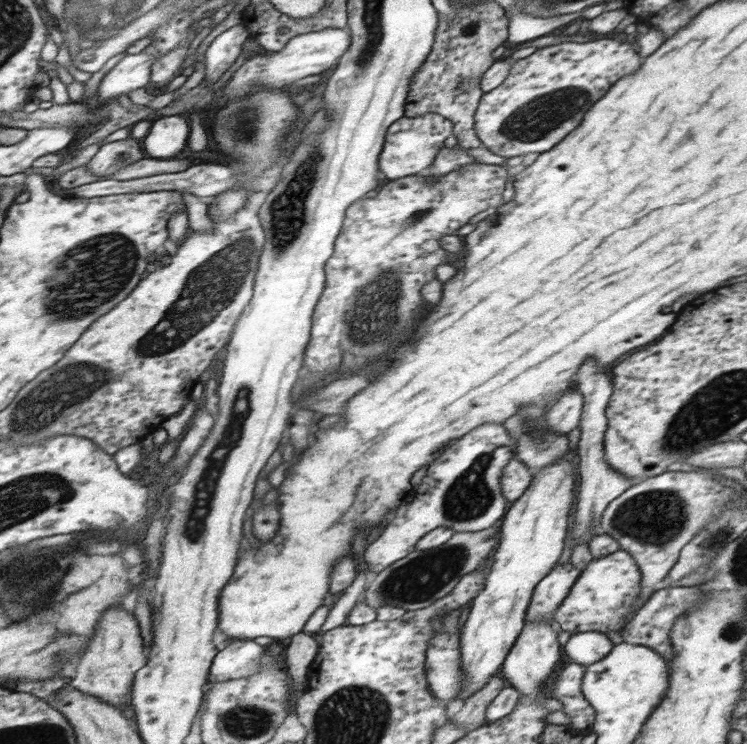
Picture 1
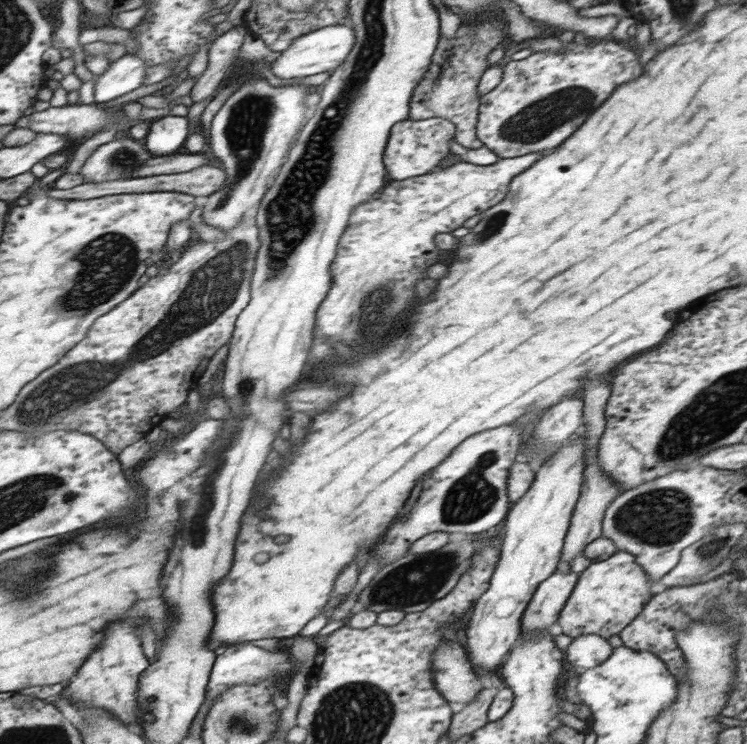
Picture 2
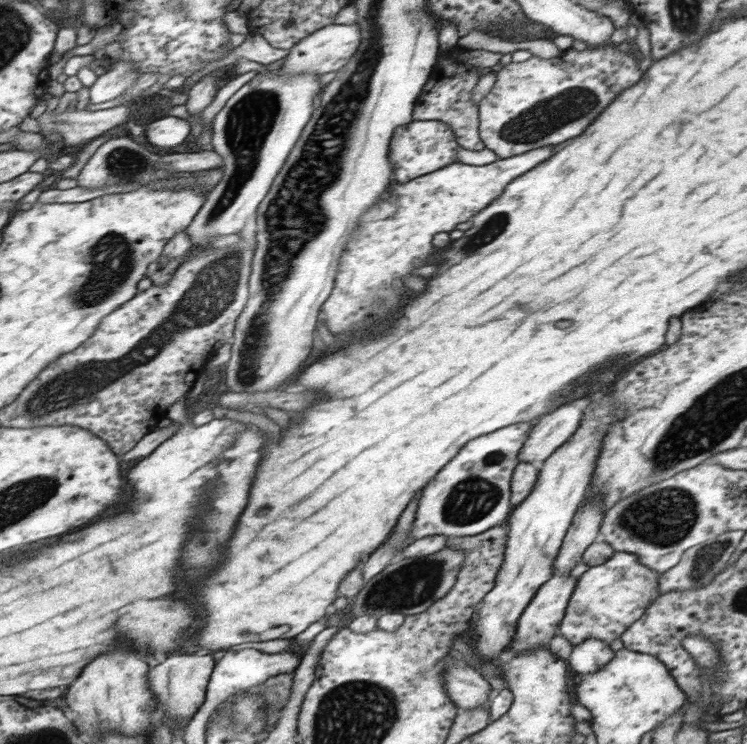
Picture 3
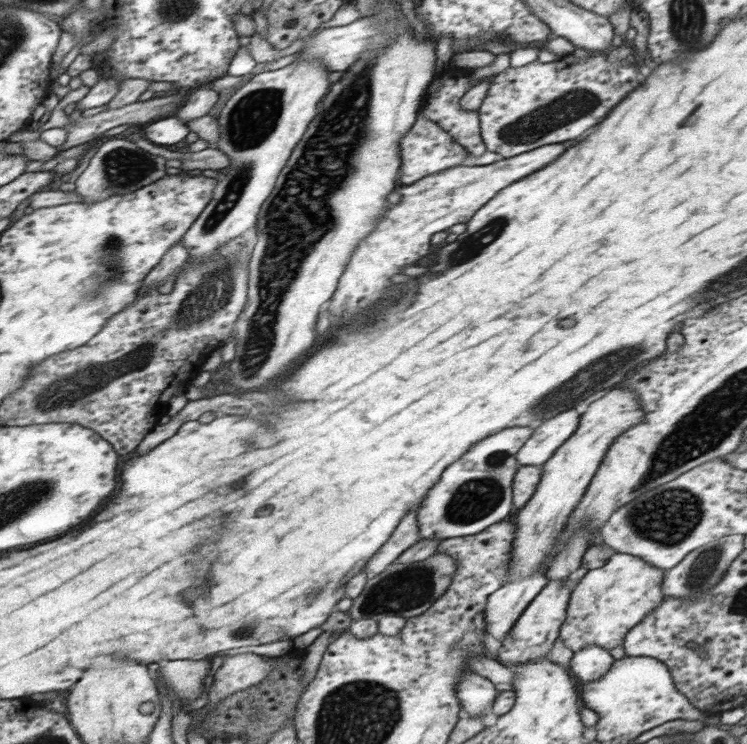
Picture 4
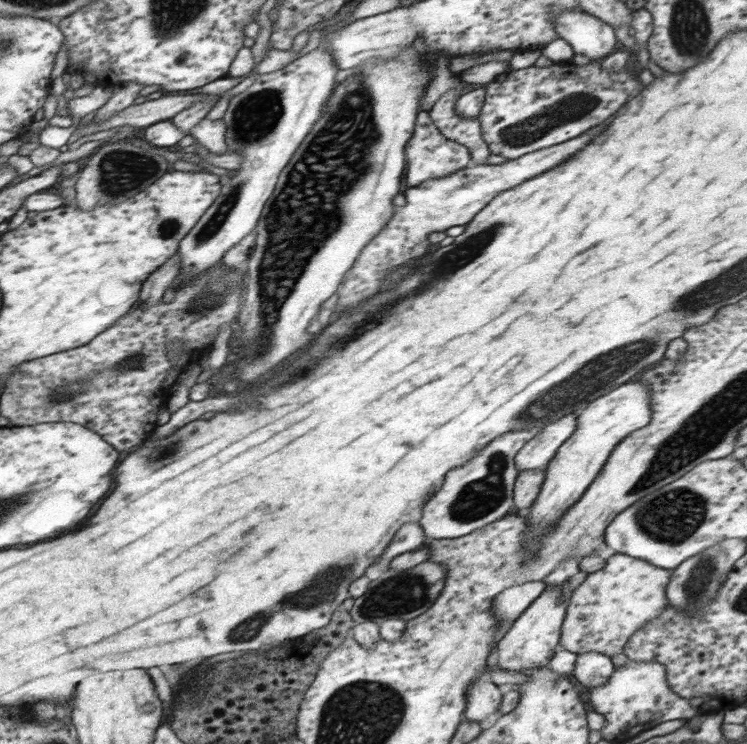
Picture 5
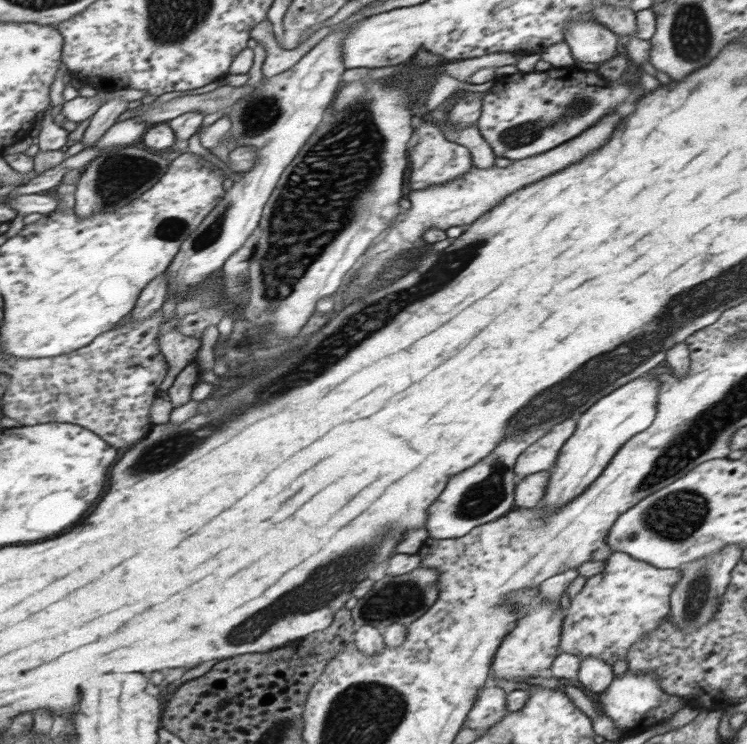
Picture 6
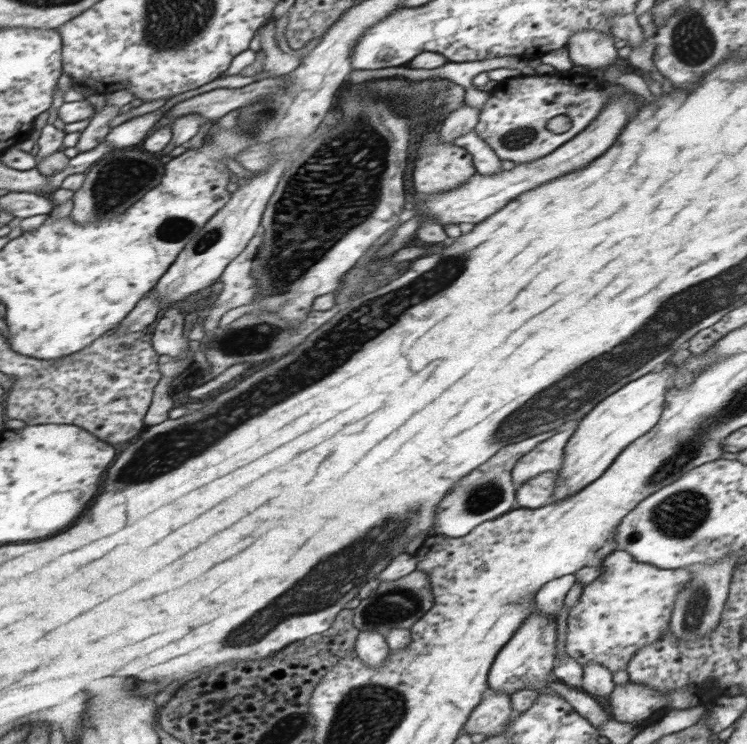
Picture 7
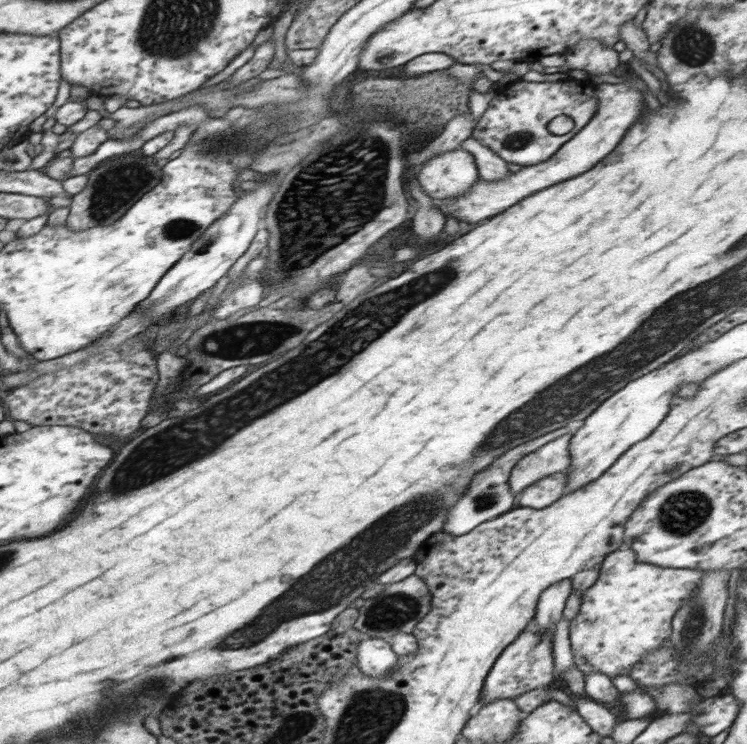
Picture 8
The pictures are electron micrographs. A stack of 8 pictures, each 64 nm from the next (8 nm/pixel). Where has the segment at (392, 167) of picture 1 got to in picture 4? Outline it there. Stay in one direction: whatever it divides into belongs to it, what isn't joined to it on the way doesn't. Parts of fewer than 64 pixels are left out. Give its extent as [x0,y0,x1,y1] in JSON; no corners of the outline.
[397,113,467,185]

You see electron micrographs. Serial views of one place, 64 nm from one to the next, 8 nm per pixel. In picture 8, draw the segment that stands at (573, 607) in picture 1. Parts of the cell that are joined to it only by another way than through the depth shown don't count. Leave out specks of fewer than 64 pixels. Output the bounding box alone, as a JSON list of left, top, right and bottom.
[569,548,702,678]

